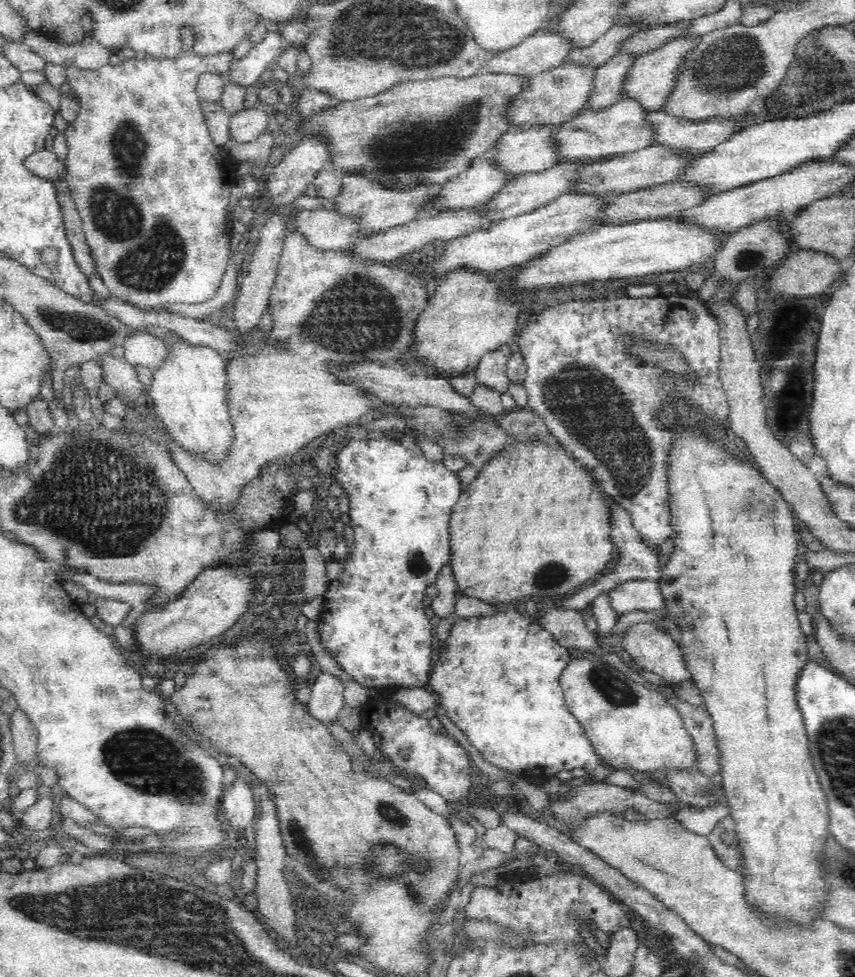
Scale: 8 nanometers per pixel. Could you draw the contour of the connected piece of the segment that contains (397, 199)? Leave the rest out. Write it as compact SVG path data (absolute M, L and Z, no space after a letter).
M348 173L341 175L339 192L334 196L334 211L354 220L359 227L360 237L366 238L416 219L418 206L422 206L422 202L426 202L432 195L428 193L428 185L422 185L413 192L398 193L394 189L384 189L382 185L374 184L374 181Z

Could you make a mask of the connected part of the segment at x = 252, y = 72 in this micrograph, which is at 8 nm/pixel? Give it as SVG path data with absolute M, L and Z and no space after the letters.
M270 26L267 31L266 38L260 44L251 47L244 58L237 60L234 57L230 60L228 70L223 75L226 81L244 88L252 87L265 70L276 68L278 56L284 52L290 42L286 42L281 32L273 26Z

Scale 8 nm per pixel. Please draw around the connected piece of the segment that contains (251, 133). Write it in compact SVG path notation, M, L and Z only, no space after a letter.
M261 105L240 109L230 119L231 138L238 142L256 140L262 132L266 131L268 116L264 106Z

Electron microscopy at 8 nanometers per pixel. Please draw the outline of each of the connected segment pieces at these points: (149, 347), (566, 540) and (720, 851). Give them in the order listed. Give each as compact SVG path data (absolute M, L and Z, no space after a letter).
M133 329L124 340L125 359L134 367L147 366L154 369L166 355L166 343L146 329Z
M552 435L528 440L511 438L470 486L462 490L451 511L451 564L459 591L495 606L527 596L575 592L609 570L607 563L616 550L612 537L614 504L602 488L601 479L574 452L566 451L561 440Z
M728 815L715 823L710 830L708 838L714 847L717 857L729 866L732 870L743 871L745 869L745 859L741 842L737 837L735 820Z

